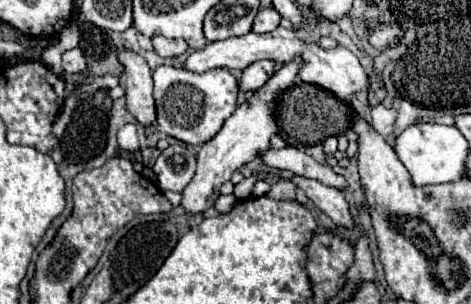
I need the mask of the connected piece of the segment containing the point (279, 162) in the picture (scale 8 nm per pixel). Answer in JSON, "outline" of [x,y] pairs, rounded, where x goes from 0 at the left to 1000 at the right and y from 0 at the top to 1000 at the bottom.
{"outline":[[[607,484],[594,497],[569,490],[565,503],[556,503],[556,523],[569,549],[594,556],[594,563],[616,563],[624,576],[645,576],[654,589],[671,589],[671,595],[701,609],[701,615],[713,615],[722,628],[730,628],[739,609],[735,589],[726,576],[709,569],[701,543],[667,530],[658,510],[633,497],[628,484]]]}

